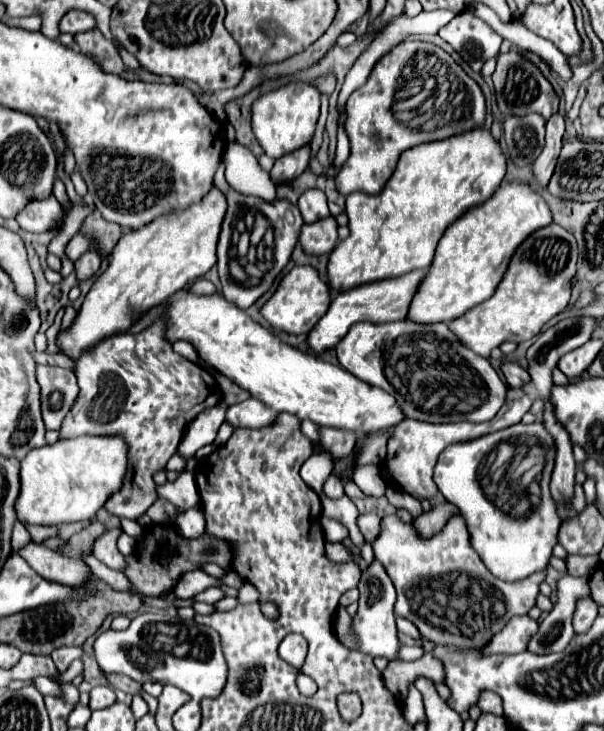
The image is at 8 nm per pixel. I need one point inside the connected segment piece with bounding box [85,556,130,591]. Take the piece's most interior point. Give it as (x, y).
(116, 579)

